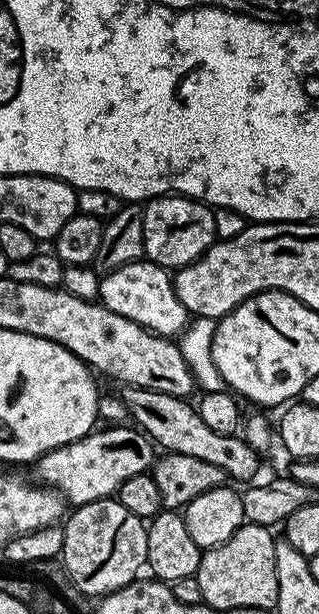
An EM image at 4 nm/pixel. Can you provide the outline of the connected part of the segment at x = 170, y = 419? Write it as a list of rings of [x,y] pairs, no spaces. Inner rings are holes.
[[[126,387],[123,390],[122,399],[130,410],[130,415],[135,419],[133,422],[163,452],[184,453],[188,457],[200,457],[200,461],[209,461],[224,469],[226,475],[231,479],[255,478],[254,470],[258,467],[259,452],[248,445],[245,438],[238,435],[221,435],[213,431],[204,417],[200,417],[197,406],[189,398],[181,395],[169,395],[168,393],[156,393],[152,389],[140,389],[139,387]]]

